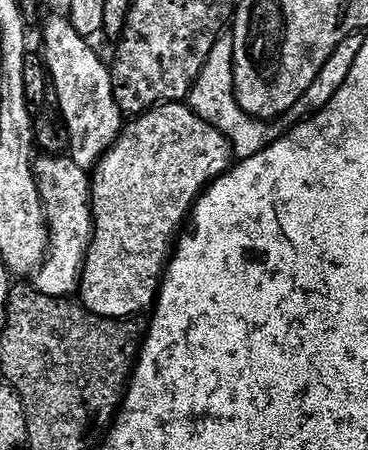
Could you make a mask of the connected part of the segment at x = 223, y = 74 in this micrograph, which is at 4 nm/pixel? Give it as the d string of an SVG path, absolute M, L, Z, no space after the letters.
M219 38L214 44L205 64L201 67L201 73L193 88L188 94L187 103L194 114L203 118L219 134L224 136L229 144L232 155L237 158L253 156L264 148L267 143L265 137L266 121L258 120L255 116L247 115L239 106L233 94L233 42L229 38Z

